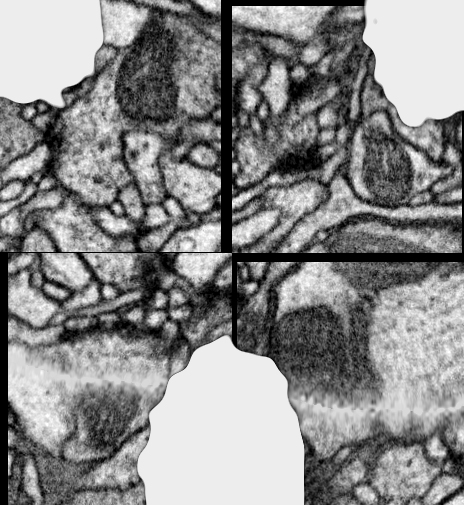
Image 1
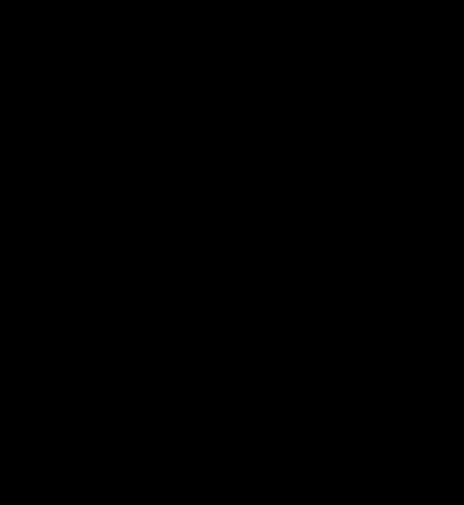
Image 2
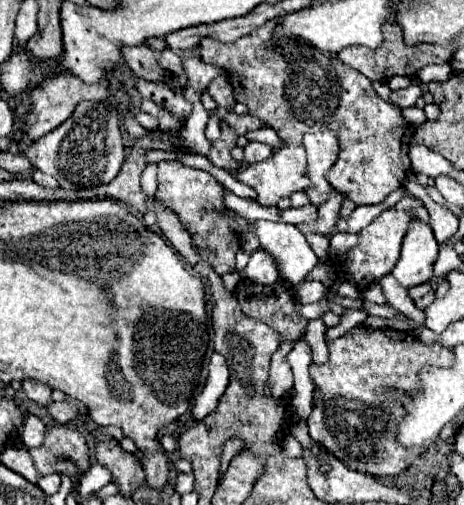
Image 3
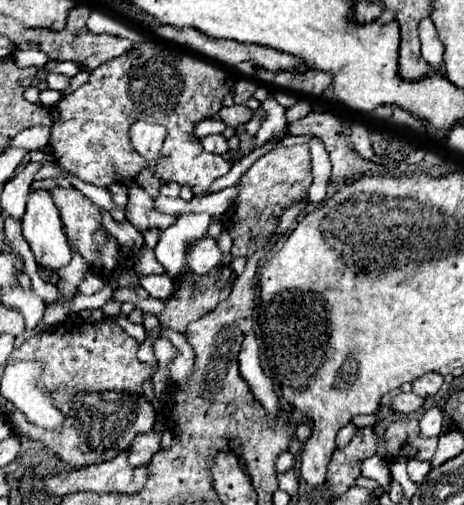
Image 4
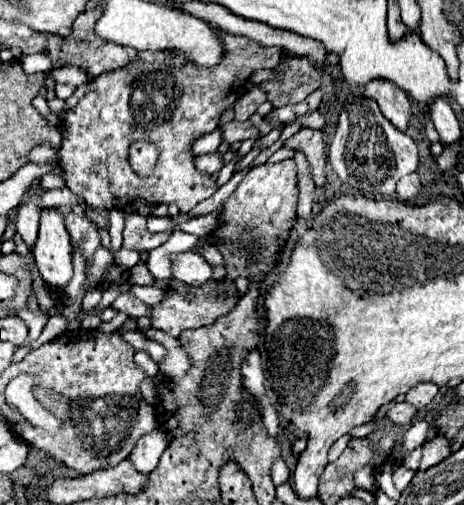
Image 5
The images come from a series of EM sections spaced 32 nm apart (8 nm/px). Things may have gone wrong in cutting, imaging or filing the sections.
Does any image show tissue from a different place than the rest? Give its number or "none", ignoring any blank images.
none

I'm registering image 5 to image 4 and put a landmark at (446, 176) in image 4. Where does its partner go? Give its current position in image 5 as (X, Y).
(423, 207)

